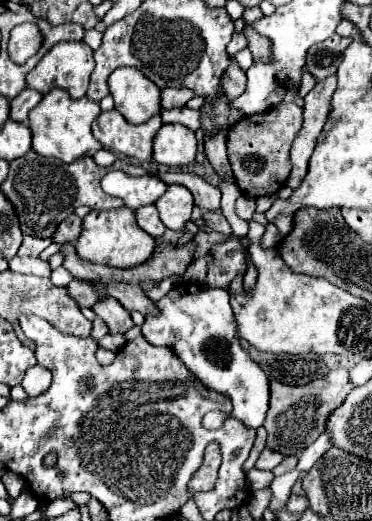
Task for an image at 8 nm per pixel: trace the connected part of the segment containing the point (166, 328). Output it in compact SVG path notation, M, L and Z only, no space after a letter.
M178 283L166 297L162 297L158 301L158 307L160 307L160 315L146 317L146 321L142 325L142 335L146 337L146 341L150 341L152 345L172 347L174 353L186 367L196 377L200 377L200 381L208 389L214 389L232 399L232 403L234 403L232 415L236 419L244 421L252 429L258 429L264 423L266 411L268 411L270 383L268 383L268 377L264 375L264 371L258 367L258 363L254 363L248 357L248 353L244 353L244 349L240 347L240 341L236 337L236 325L234 325L234 317L232 317L232 309L230 309L228 291L226 289L208 289L208 287L196 285L196 283Z

